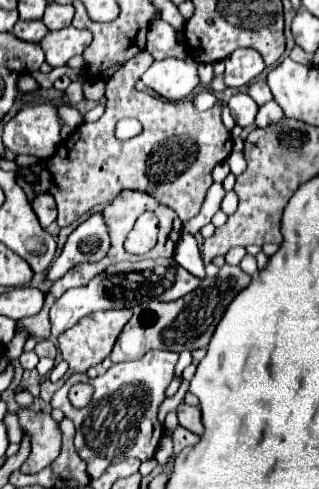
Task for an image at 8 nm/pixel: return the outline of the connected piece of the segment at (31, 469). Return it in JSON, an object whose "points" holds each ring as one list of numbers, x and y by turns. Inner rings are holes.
{"points":[[31,409,19,411,21,429,31,435,31,455,23,463,23,473,39,473,41,469,49,467,61,451,61,431,59,423,53,421,51,415]]}

